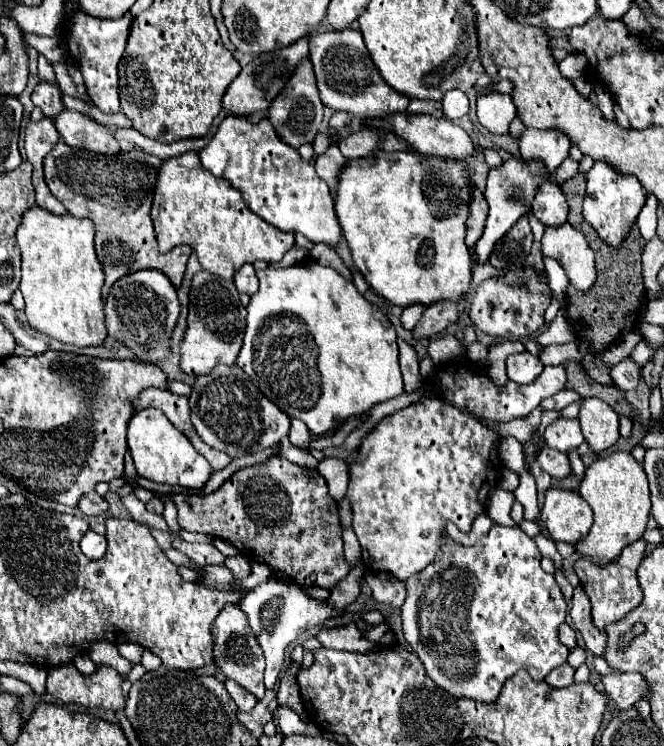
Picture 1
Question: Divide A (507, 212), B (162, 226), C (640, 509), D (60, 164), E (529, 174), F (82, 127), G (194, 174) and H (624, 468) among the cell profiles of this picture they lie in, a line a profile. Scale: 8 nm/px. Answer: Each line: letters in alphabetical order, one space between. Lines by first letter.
A E
B G
C H
D
F

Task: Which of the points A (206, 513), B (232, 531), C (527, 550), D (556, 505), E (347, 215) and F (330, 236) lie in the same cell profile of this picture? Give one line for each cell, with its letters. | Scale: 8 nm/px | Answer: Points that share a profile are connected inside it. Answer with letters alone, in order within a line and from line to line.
A B
C
D
E
F

